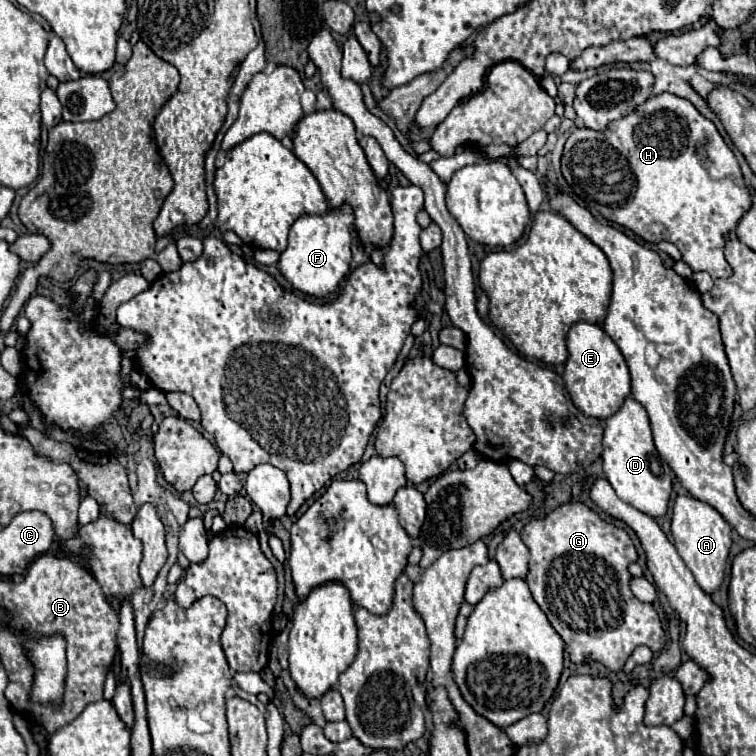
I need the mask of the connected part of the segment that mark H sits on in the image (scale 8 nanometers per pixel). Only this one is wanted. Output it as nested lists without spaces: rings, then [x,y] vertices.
[[[657,94],[637,106],[633,114],[611,122],[601,132],[575,128],[565,144],[561,170],[571,190],[609,222],[629,228],[645,242],[675,244],[691,270],[705,270],[713,280],[731,274],[731,266],[723,256],[725,236],[751,208],[751,192],[743,184],[741,168],[715,124],[701,116],[689,100],[673,94]]]

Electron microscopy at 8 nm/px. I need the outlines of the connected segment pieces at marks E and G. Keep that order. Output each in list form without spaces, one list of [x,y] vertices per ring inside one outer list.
[[[577,322],[569,328],[567,350],[569,350],[569,358],[565,362],[563,380],[575,406],[585,416],[593,416],[601,420],[615,414],[621,408],[625,396],[631,394],[629,370],[615,342],[605,334],[605,330],[599,324]]]
[[[573,500],[525,524],[521,540],[531,552],[525,580],[535,602],[563,638],[573,664],[597,660],[617,672],[637,646],[663,650],[667,638],[655,608],[639,602],[629,586],[633,578],[629,564],[637,562],[639,554],[623,528],[605,522],[593,508]]]

